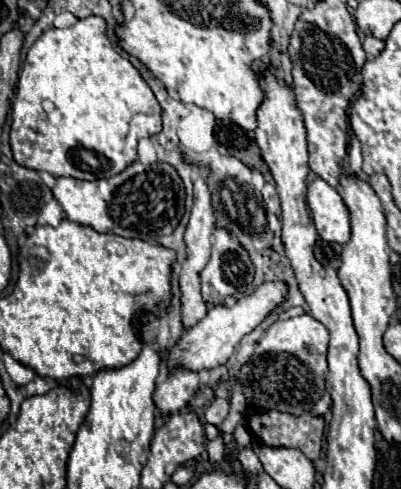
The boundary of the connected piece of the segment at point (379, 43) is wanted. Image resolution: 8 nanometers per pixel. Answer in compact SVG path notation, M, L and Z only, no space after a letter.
M367 36L367 38L363 40L363 50L367 52L369 58L379 56L381 50L383 50L383 46L385 46L385 42L383 42L383 40L377 40L377 38L373 38L373 36Z

